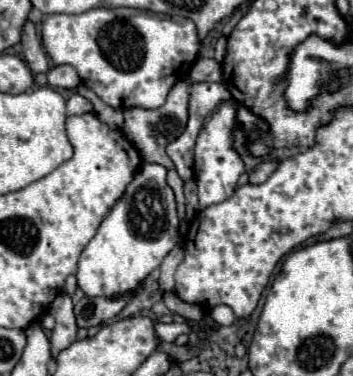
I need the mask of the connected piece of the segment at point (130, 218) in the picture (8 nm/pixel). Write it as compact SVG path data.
M141 163L135 179L101 221L95 237L79 259L77 283L89 297L125 295L161 265L165 255L181 241L175 193L167 185L167 169L159 163Z

